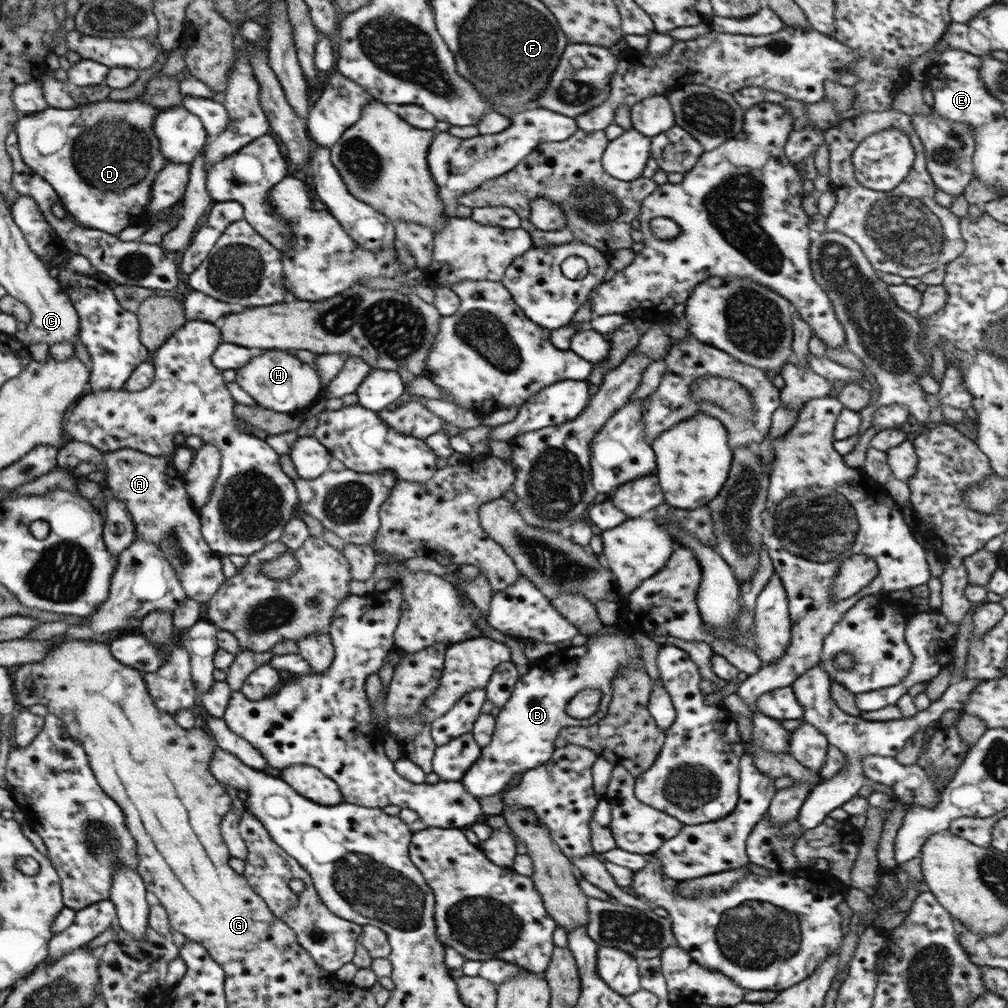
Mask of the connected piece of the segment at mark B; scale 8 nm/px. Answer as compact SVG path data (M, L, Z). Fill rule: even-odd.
M625 629L620 634L589 637L584 646L561 649L543 660L531 664L530 670L522 675L508 702L496 717L495 731L488 746L468 768L460 782L473 797L484 798L498 794L513 776L543 766L553 753L553 741L560 729L578 726L581 723L595 725L608 713L612 700L612 682L623 669L642 669L645 662L640 646L632 636L633 630ZM584 689L601 692L598 710L584 721L568 716L567 704Z

